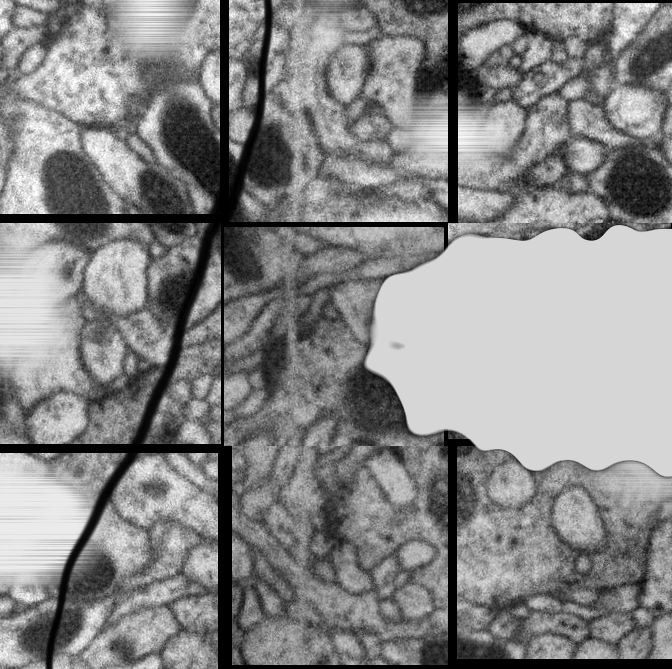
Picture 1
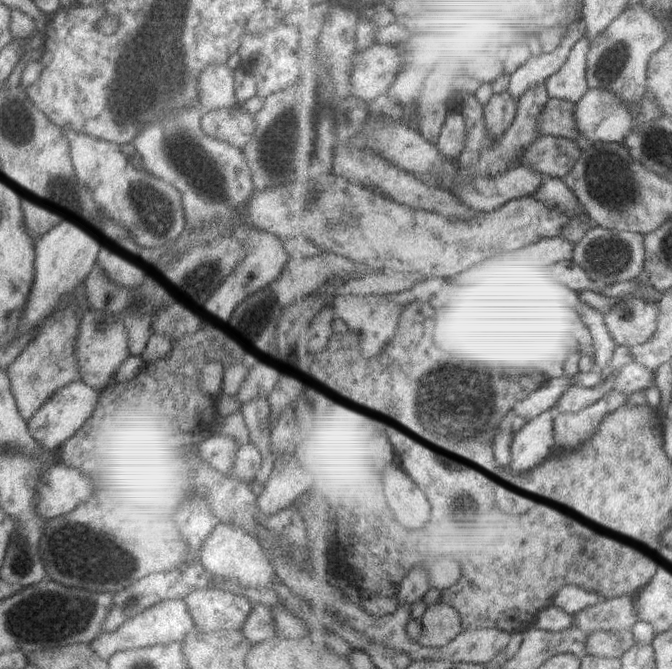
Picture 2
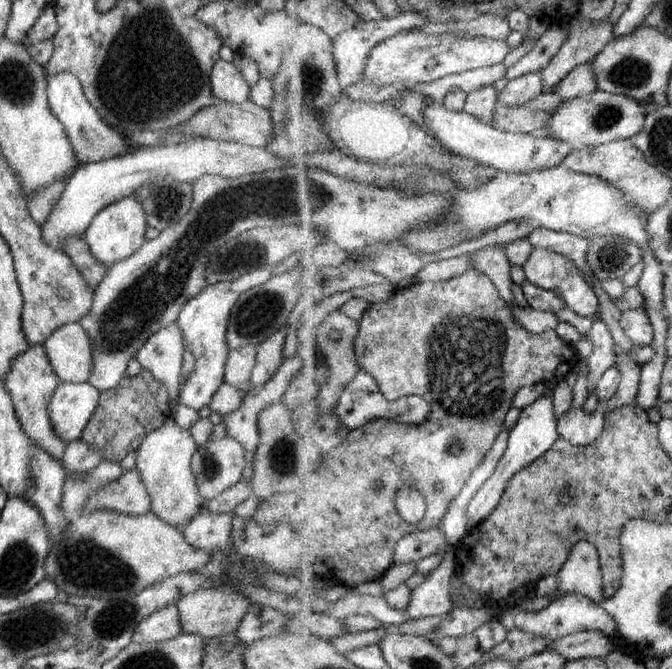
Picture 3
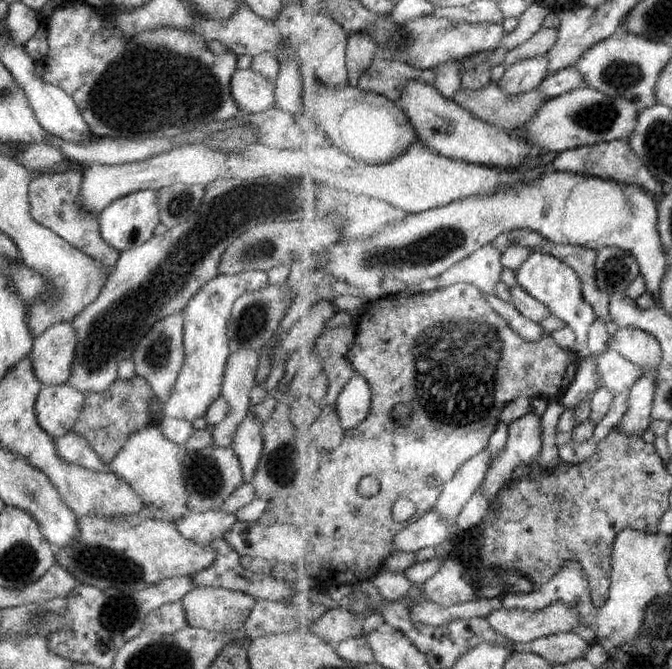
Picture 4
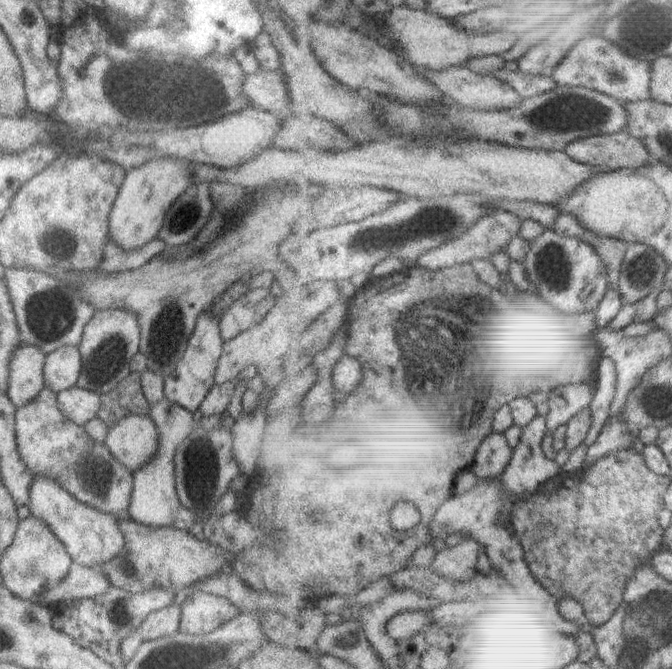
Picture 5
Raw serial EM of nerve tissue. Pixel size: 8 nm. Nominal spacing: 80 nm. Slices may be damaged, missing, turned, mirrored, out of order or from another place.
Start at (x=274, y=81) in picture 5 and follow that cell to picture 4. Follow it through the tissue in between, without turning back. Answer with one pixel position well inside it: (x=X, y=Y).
(x=252, y=93)

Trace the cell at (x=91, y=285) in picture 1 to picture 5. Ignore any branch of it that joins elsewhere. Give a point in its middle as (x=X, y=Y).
(x=136, y=217)

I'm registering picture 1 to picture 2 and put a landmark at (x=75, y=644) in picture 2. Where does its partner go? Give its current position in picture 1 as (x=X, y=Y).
(x=65, y=654)

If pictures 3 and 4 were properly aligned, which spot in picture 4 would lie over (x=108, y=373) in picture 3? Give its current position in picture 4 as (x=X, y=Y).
(x=96, y=377)

